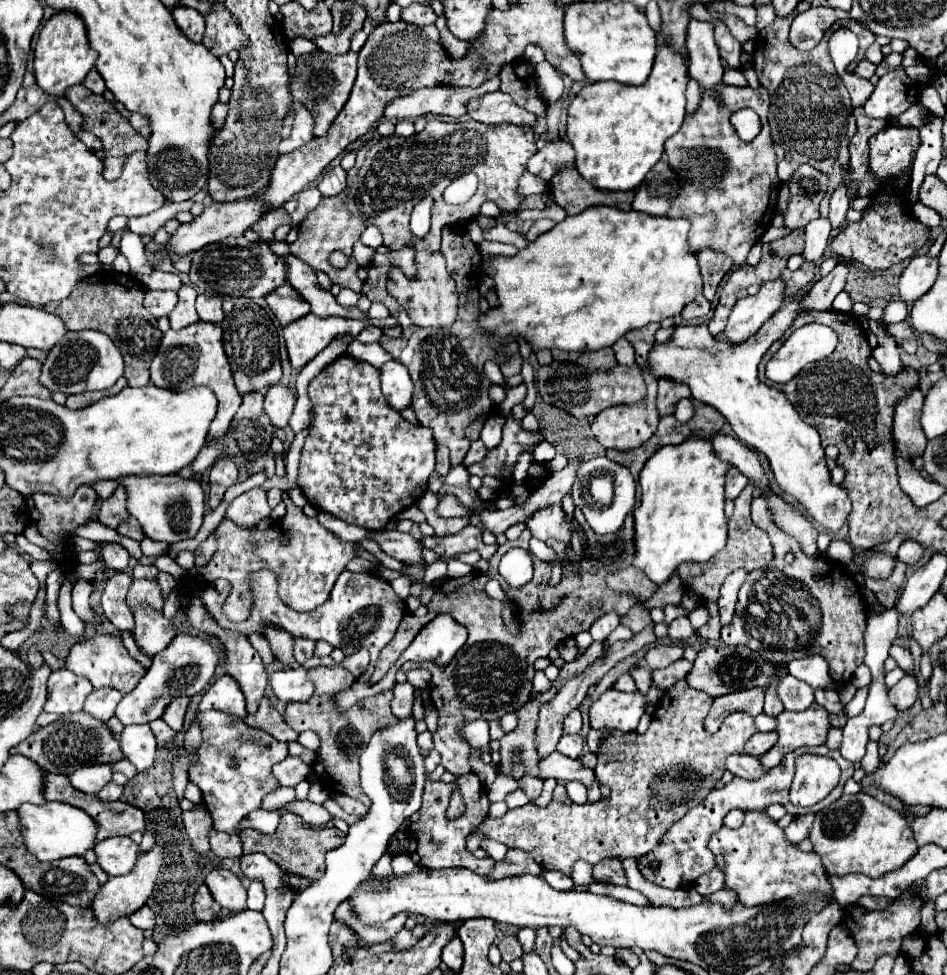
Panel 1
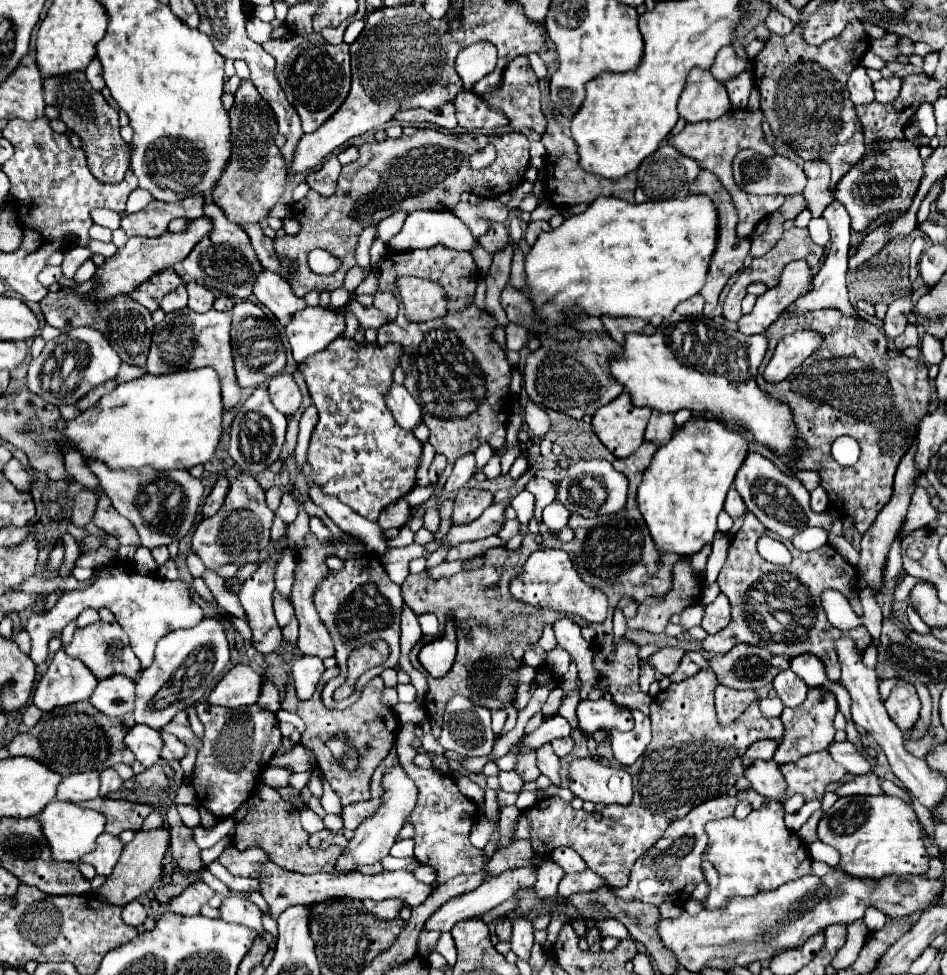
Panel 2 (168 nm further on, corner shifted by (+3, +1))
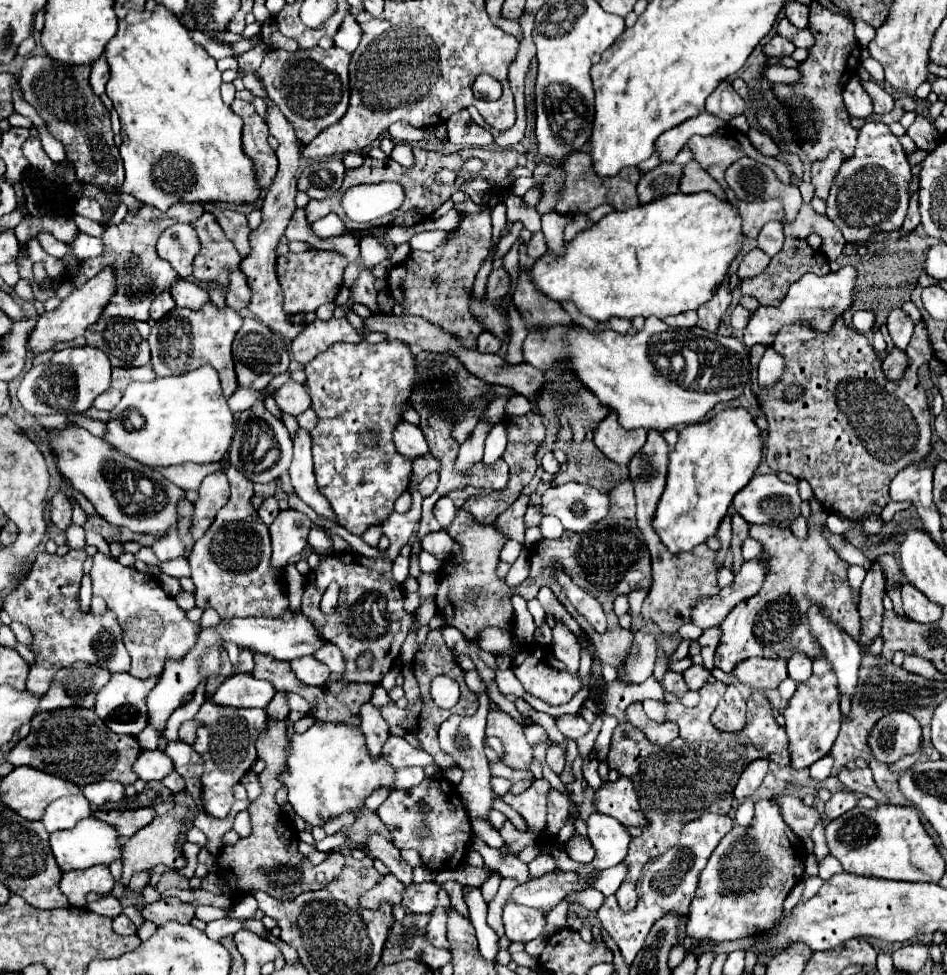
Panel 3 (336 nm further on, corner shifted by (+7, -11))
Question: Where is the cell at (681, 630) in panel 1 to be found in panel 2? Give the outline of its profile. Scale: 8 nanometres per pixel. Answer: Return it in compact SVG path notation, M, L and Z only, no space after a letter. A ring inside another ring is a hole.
M693 604L691 608L685 608L681 612L681 626L685 630L689 630L691 626L697 626L701 622L701 618L703 618L703 606L701 604Z

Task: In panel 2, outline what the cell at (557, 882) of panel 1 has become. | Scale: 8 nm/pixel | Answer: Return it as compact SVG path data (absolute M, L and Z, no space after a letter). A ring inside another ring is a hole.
M587 868L587 872L581 874L565 874L559 882L559 896L569 898L573 892L587 892L587 890L595 890L599 886L603 886L605 880L601 876L595 876L595 872L591 872Z

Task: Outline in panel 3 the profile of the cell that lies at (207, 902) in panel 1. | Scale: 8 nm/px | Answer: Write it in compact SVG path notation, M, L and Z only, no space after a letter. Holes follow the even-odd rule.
M161 898L155 904L149 904L143 908L143 918L155 922L157 926L163 926L169 920L189 924L195 916L195 906L185 904L177 898Z

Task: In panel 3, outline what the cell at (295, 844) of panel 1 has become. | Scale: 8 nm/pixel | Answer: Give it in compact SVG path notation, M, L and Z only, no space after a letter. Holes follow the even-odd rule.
M267 718L265 734L259 736L259 740L255 744L257 744L259 758L265 762L265 770L259 774L259 784L261 784L263 792L253 804L249 804L251 834L247 838L239 838L231 846L223 846L221 854L217 856L217 872L225 880L229 894L215 896L215 894L203 892L203 890L171 888L171 890L165 890L163 896L175 896L175 898L179 898L183 902L191 902L195 906L205 904L205 906L215 906L215 908L227 910L227 908L231 908L231 900L235 900L241 894L263 890L277 900L291 900L291 898L299 896L301 892L325 888L329 882L333 882L341 874L341 870L345 866L345 858L341 852L331 852L321 864L313 864L309 858L305 858L297 850L297 844L299 844L297 830L291 820L283 818L279 806L275 804L275 792L281 788L281 782L275 776L283 770L283 764L285 764L283 758L287 756L287 724L281 720Z

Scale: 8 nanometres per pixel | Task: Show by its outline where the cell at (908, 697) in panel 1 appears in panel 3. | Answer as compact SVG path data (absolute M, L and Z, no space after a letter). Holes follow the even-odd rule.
M889 712L869 734L869 748L877 762L895 764L899 758L917 752L921 746L921 726L907 712Z

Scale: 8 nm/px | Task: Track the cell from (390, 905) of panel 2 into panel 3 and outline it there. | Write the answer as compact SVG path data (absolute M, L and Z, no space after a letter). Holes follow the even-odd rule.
M387 874L375 888L371 888L363 898L361 898L361 906L365 908L377 908L381 902L391 902L391 904L399 904L403 900L403 884L399 880L395 880L395 876Z

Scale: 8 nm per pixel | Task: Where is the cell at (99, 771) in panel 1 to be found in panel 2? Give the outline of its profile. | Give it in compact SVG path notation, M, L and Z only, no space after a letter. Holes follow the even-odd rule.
M99 772L69 774L57 786L57 800L83 802L99 796Z

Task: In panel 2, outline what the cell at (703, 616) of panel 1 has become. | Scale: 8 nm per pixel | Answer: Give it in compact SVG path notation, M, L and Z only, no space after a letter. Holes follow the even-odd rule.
M721 592L713 604L705 606L701 626L707 630L707 634L715 634L715 632L723 630L729 624L729 620L731 620L731 616L729 616L729 600Z

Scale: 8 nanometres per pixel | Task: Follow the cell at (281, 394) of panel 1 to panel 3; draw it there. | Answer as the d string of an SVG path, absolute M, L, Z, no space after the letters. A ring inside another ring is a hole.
M295 380L285 382L275 394L273 394L279 410L289 412L293 416L299 416L301 412L305 412L311 406L311 396L307 392L305 384L299 384Z

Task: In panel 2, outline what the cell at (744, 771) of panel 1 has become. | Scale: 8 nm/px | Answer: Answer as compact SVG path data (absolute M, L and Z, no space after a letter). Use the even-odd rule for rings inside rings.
M755 760L745 768L745 778L751 782L751 788L767 798L781 800L785 792L785 780L779 772L779 766L773 760Z

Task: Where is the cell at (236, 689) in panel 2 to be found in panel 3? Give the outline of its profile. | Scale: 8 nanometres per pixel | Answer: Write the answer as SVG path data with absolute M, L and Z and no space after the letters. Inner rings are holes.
M237 674L215 690L211 702L233 708L267 708L275 692L275 686L267 680L257 680L251 674Z

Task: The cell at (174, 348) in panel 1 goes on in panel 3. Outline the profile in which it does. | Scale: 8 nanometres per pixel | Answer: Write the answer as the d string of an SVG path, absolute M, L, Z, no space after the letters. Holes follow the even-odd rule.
M213 302L203 304L199 310L189 308L173 308L167 316L163 316L149 334L151 346L151 366L157 376L173 376L185 374L197 366L211 364L221 376L221 386L225 398L229 398L237 388L237 376L233 370L231 346L233 338L239 332L243 318L231 308L217 308Z

